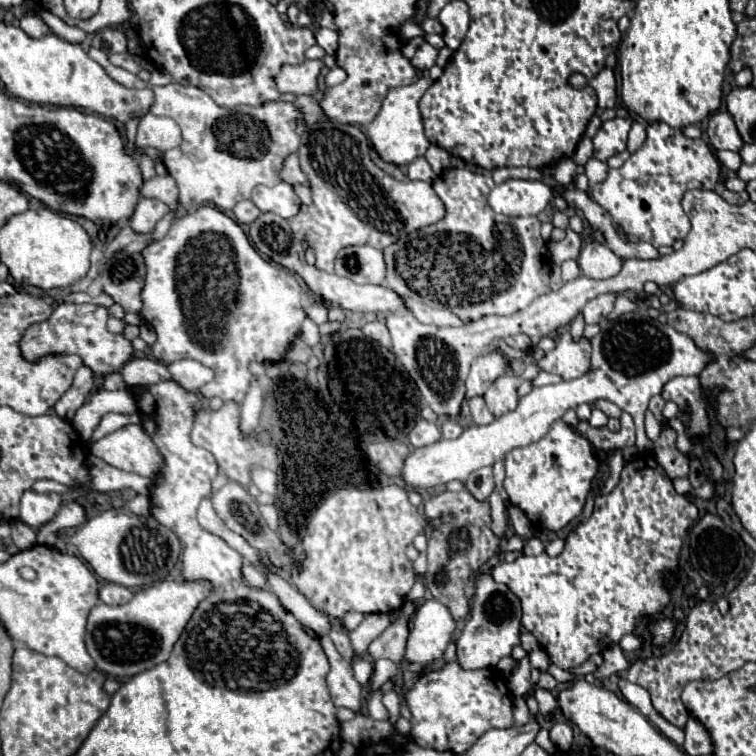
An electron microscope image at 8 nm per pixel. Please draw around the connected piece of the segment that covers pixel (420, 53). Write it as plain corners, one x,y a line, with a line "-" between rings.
423,43
423,45
417,49
415,57
411,59
411,65
413,65
415,69
425,71
425,69
431,69
431,67
435,65
435,59
437,59
437,49
431,47
429,43

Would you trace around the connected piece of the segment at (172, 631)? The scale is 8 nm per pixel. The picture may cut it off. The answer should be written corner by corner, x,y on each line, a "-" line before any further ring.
159,581
143,587
125,605
95,605
87,619
87,651
103,673
131,677
169,659
197,605
213,591
211,581

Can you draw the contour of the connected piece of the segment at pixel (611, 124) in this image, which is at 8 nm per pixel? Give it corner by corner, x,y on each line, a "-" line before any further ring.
627,117
627,119
611,119
611,121
605,121
603,127
599,129
599,133
593,137
593,145
595,145
595,153
593,157
607,163
609,157
621,153
625,149
625,143
627,143
627,133
633,125
633,119

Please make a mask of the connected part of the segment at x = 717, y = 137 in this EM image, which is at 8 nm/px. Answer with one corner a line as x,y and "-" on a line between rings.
715,111
707,121
707,137
713,145
713,149
729,149
737,151
741,149
743,141
733,125
733,119
727,111

